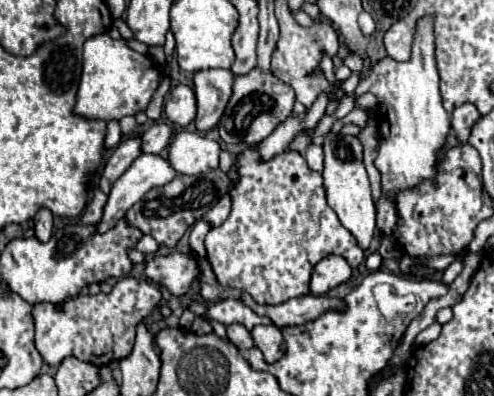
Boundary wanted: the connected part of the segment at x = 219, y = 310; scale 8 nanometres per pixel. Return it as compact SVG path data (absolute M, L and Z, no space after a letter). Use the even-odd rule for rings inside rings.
M224 298L216 304L208 304L208 316L212 320L222 322L224 326L230 326L234 322L234 318L248 318L248 312L252 312L252 310L242 300Z

